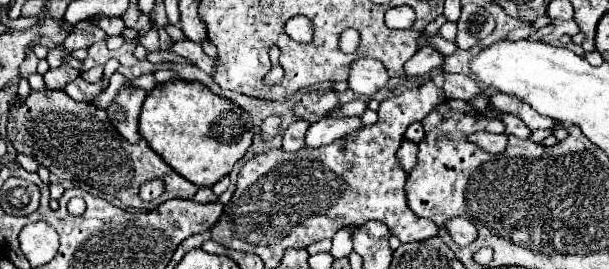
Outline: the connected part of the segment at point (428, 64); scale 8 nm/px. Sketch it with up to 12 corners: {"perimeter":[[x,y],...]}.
{"perimeter":[[426,44],[406,64],[406,76],[420,76],[446,62]]}

